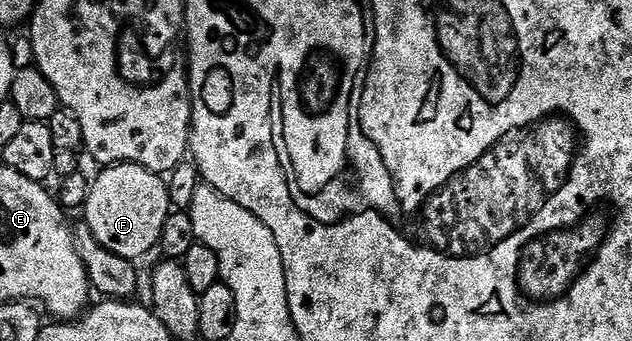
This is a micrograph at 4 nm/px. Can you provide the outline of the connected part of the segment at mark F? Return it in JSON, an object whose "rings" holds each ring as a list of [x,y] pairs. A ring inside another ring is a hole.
{"rings":[[[135,163],[112,164],[100,169],[99,171],[101,172],[98,174],[97,178],[95,176],[90,183],[88,198],[85,199],[83,205],[83,213],[85,212],[85,220],[87,222],[87,224],[85,224],[86,229],[92,233],[94,238],[100,242],[101,247],[105,248],[107,251],[119,254],[121,257],[125,257],[134,262],[138,261],[139,257],[145,255],[153,248],[154,250],[156,249],[156,246],[160,243],[161,235],[165,231],[165,225],[170,221],[171,216],[169,216],[169,210],[171,208],[171,196],[164,182],[166,179],[162,175],[149,171],[145,167],[141,167]]]}

